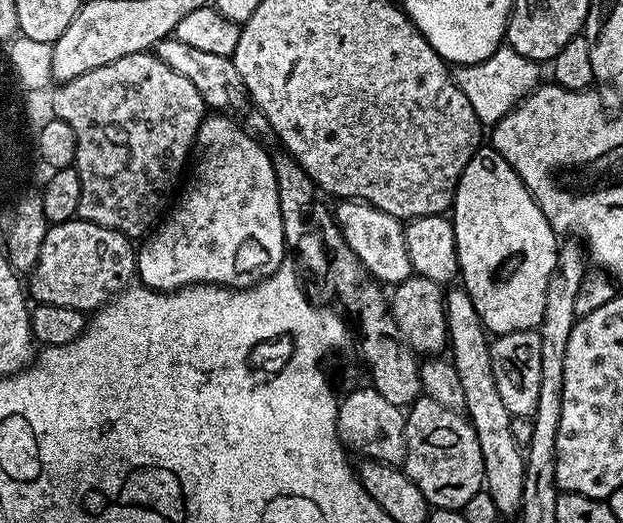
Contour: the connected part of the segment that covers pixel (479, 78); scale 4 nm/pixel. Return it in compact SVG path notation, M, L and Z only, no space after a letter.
M503 45L479 63L462 65L457 68L456 82L459 89L468 97L468 105L484 125L499 123L513 107L517 107L535 87L539 86L539 64L533 59L516 53L509 45Z

